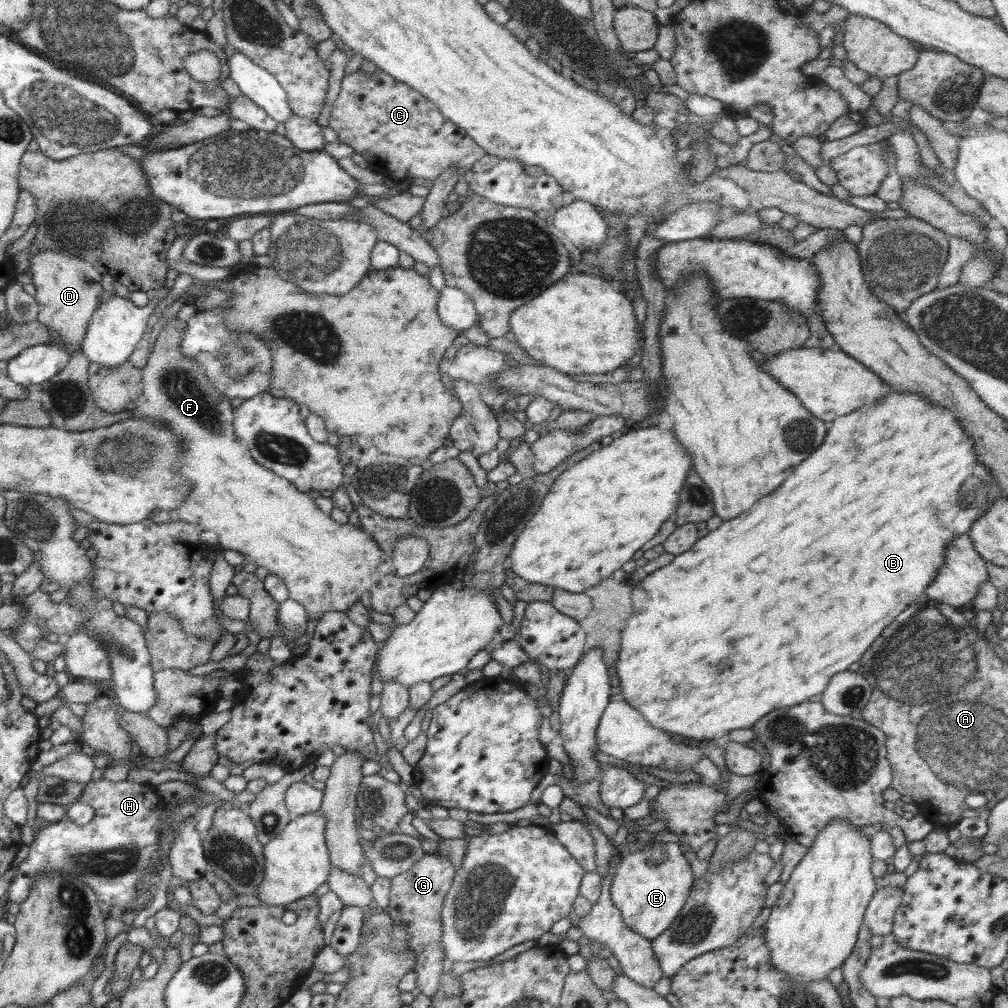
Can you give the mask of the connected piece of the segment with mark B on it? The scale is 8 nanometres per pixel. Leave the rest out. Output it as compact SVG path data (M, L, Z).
M890 392L884 398L880 397L878 404L870 403L836 418L828 430L826 444L822 444L806 462L802 462L796 468L796 472L786 482L782 482L778 490L774 490L774 494L768 494L766 498L762 498L762 502L758 500L750 508L748 516L742 514L734 518L734 526L730 520L724 522L718 528L718 532L710 532L702 542L698 540L692 546L694 554L687 550L675 555L670 564L643 575L640 582L634 586L630 595L632 616L622 630L621 650L615 667L622 688L620 699L636 708L651 726L664 730L671 736L680 735L686 740L690 738L696 741L706 739L722 742L732 730L754 727L754 724L768 712L780 708L785 710L790 706L817 699L826 691L832 676L848 671L850 664L858 662L862 654L872 646L874 638L880 638L882 630L890 622L894 622L894 618L902 610L906 610L912 602L926 602L924 592L928 584L934 582L936 568L944 566L948 544L956 536L967 534L972 524L982 514L986 514L986 510L990 510L992 500L1004 497L1004 492L999 488L994 476L984 463L978 462L974 442L964 432L962 424L954 418L952 410L934 406L926 398L918 396L918 393Z

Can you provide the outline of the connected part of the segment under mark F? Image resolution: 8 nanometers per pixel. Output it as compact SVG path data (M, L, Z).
M178 318L164 322L164 326L162 326L156 344L153 349L151 349L152 351L150 351L150 354L148 354L146 366L140 369L140 371L142 371L142 396L140 396L134 404L130 404L130 406L126 408L132 412L131 417L146 417L146 419L150 419L150 421L168 422L168 426L172 426L172 430L178 432L178 434L186 440L188 452L180 452L180 454L186 454L186 456L182 458L182 462L180 462L178 469L179 472L189 480L191 486L190 494L186 496L184 504L176 509L178 518L184 522L188 522L188 524L200 526L202 531L211 530L218 536L218 545L224 550L236 550L236 552L240 552L240 554L245 556L246 561L254 562L256 566L262 566L262 568L269 570L269 574L274 574L274 576L282 578L282 582L286 584L286 588L288 592L290 592L289 598L299 602L304 607L307 620L318 620L322 614L328 611L346 612L350 606L354 606L356 602L360 601L360 596L362 596L362 594L368 594L368 596L370 596L370 588L379 586L380 580L392 572L392 569L390 569L390 556L384 549L380 548L380 545L374 540L374 537L372 537L370 533L364 531L362 528L354 527L354 525L350 525L350 523L342 524L334 521L334 519L330 518L329 514L324 514L324 512L316 506L315 500L310 498L308 493L299 491L290 482L287 482L273 471L267 470L264 466L259 465L258 462L252 458L250 452L248 452L248 448L242 446L242 442L238 442L238 438L236 438L236 434L234 434L233 424L235 409L231 408L230 399L224 398L224 396L220 396L220 394L216 392L216 388L208 382L206 372L204 372L202 366L200 366L196 360L188 360L188 358L179 351L179 339L186 329L186 326L186 322Z

